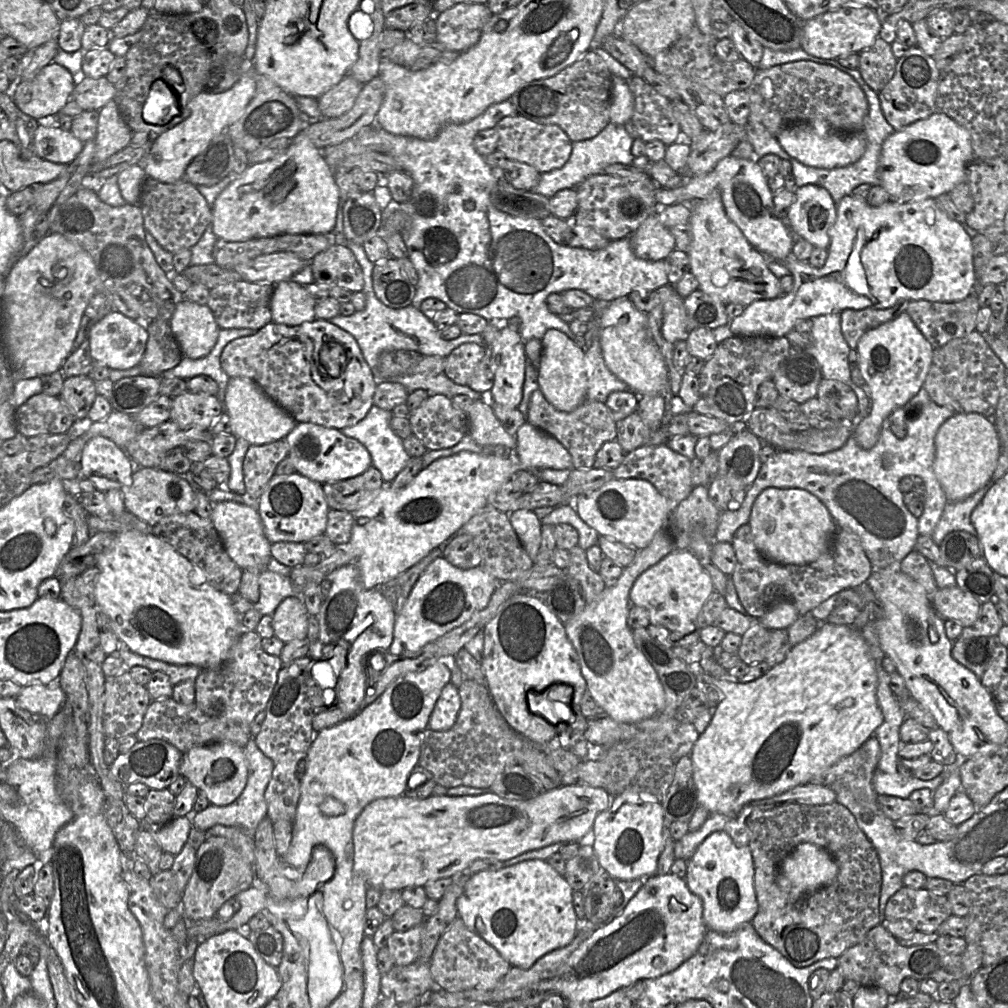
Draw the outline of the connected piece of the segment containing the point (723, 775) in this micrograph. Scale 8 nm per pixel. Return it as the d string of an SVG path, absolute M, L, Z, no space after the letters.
M824 621L809 638L793 646L782 663L771 667L765 675L749 683L716 679L716 686L722 691L723 699L713 709L710 724L700 735L689 755L693 764L693 779L699 806L705 808L710 814L736 814L751 801L770 798L794 787L811 783L815 778L821 778L823 773L839 760L862 747L883 722L883 715L877 701L876 664L861 631L855 629L854 626L835 625Z

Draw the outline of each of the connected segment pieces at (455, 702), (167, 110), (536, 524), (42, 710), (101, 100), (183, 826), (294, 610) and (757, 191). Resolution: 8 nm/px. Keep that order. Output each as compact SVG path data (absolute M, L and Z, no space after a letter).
M451 682L446 684L435 704L428 721L428 728L447 731L455 724L461 708L458 688Z
M163 79L155 80L142 110L143 119L153 125L165 125L179 113L178 96Z
M516 510L509 513L509 520L523 548L534 562L542 537L542 524L540 519L533 511Z
M33 684L22 687L20 693L15 697L15 700L21 708L49 720L62 710L67 698L60 686L50 688L48 685Z
M106 76L94 79L84 77L77 83L72 92L71 99L83 109L83 111L99 111L115 96L115 85Z
M186 816L175 817L164 825L153 829L154 838L163 852L177 855L187 843L192 828Z
M296 597L284 599L272 615L274 636L284 643L307 638L308 613Z
M732 154L728 155L721 159L712 171L691 177L676 189L657 188L655 197L658 205L664 207L705 199L714 190L720 191L728 218L738 226L748 242L769 260L785 260L791 254L795 236L788 225L775 216L774 194L768 186L768 179L764 176L756 157L743 159Z

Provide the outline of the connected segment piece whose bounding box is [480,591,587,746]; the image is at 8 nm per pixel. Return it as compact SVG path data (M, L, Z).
M522 591L497 610L485 625L484 650L480 662L484 672L484 684L488 688L501 716L521 736L536 745L546 746L556 736L556 728L544 718L529 711L527 694L543 691L551 685L565 684L572 688L572 708L581 713L580 703L587 690L577 653L562 623L540 600L537 594Z

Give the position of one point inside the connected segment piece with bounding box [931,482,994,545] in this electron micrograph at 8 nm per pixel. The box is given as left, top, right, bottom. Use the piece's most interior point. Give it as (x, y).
(956, 516)

